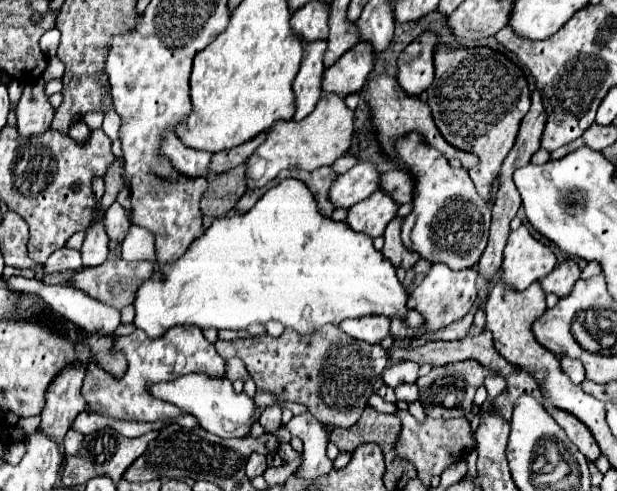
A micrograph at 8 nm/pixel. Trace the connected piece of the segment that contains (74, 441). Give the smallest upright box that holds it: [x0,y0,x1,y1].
[64,431,84,457]

